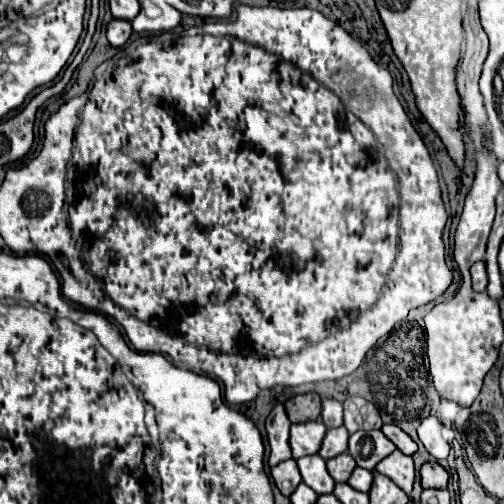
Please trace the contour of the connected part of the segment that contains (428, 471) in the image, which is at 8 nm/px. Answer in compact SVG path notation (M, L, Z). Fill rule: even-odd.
M426 462L420 470L422 488L446 488L448 486L448 472L438 462Z

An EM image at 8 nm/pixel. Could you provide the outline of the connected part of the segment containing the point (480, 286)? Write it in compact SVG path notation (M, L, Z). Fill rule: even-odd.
M476 262L472 268L472 286L476 292L484 292L486 290L486 284L488 284L488 278L486 278L486 266L484 262Z

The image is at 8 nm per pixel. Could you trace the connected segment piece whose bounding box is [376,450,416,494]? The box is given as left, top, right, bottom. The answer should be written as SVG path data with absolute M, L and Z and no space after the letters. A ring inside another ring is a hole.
M394 450L390 456L386 456L382 462L378 462L376 470L384 476L388 476L396 486L400 486L406 494L412 492L412 484L414 484L414 462L412 456L406 456L398 450Z

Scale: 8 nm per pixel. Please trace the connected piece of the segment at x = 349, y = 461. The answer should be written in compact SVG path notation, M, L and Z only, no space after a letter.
M340 454L336 458L330 458L328 462L328 472L336 482L348 482L352 470L356 468L356 462L350 454Z

